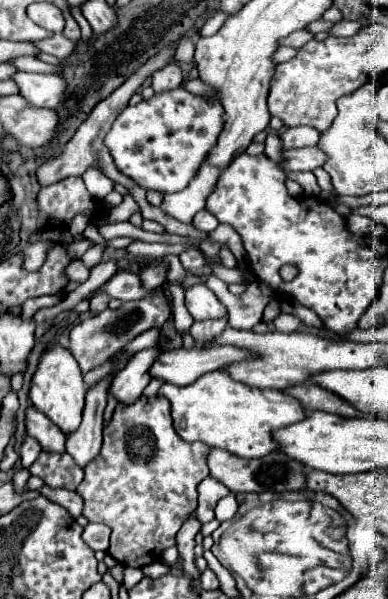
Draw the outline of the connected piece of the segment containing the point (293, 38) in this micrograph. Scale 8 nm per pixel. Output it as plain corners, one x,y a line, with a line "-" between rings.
299,29
299,31
291,33
291,35
287,35
285,39
281,39
279,45
287,45
287,47
295,47
295,49
299,49
299,47
303,47
307,41
311,41
311,39
313,39
313,33
305,31
305,29

